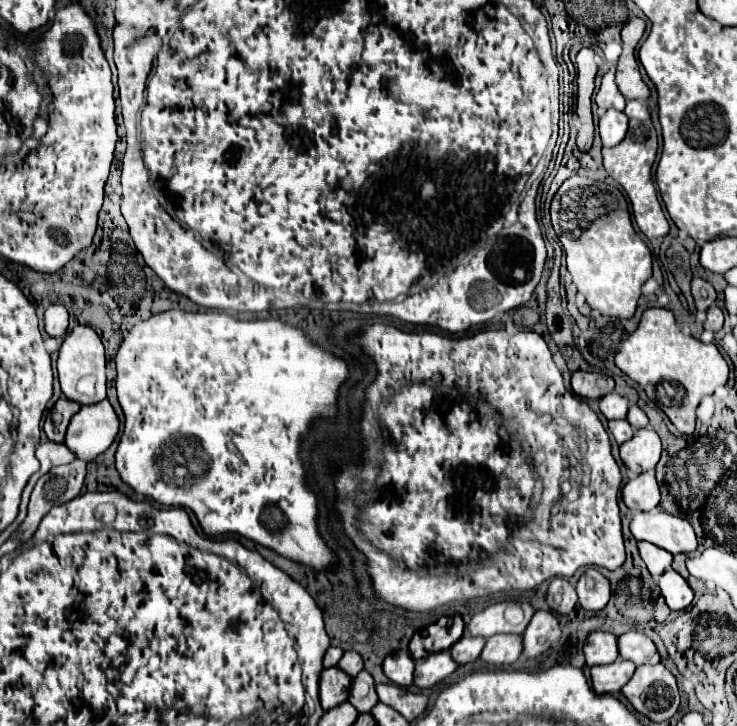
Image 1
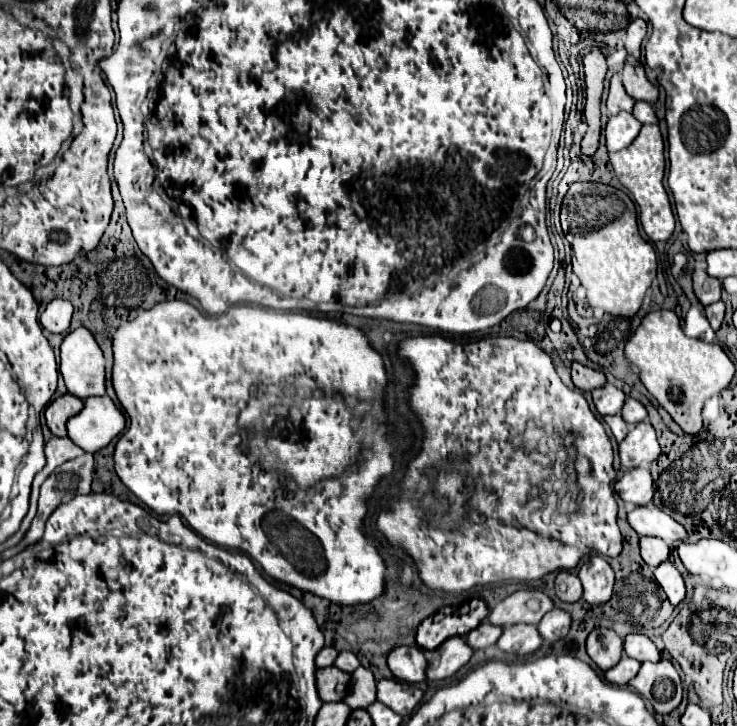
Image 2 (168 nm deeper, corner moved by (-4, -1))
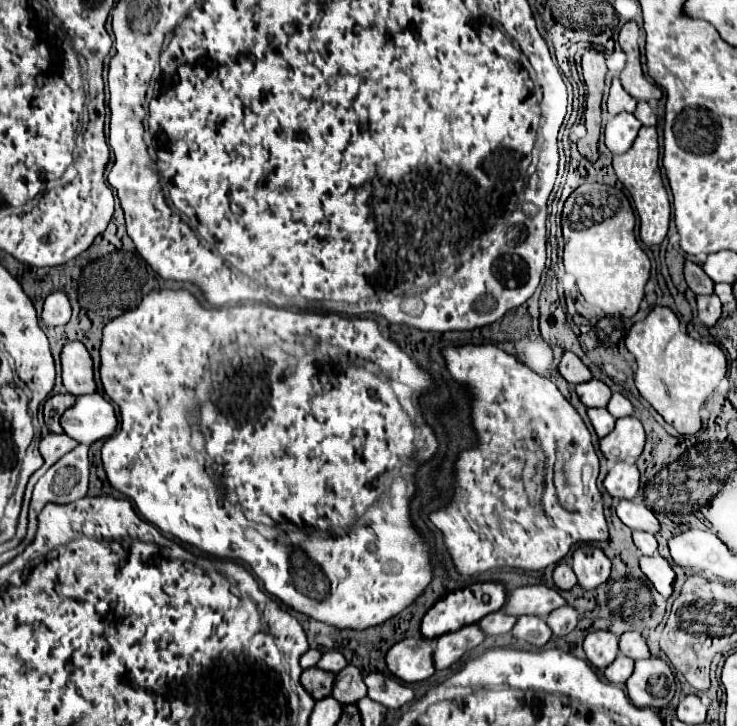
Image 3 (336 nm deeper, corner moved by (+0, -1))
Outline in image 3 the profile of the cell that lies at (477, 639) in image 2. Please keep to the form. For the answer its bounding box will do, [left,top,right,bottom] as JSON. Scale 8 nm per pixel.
[479,610,517,636]

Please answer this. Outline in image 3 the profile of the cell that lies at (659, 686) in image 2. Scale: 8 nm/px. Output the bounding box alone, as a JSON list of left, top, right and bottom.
[627,660,675,708]

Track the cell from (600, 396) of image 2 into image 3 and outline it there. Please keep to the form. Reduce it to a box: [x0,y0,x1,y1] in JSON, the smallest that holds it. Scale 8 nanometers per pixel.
[575,380,611,408]

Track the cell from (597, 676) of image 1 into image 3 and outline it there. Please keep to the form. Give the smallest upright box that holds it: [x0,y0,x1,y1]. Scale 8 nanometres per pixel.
[605,654,633,684]

